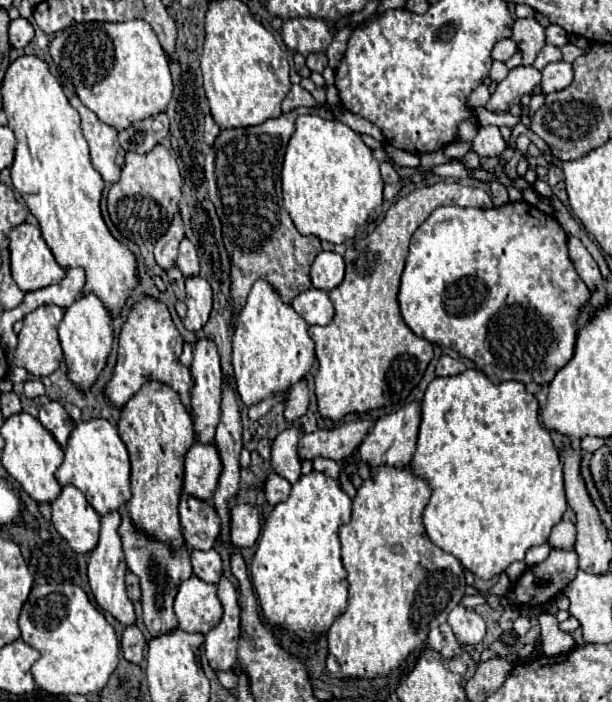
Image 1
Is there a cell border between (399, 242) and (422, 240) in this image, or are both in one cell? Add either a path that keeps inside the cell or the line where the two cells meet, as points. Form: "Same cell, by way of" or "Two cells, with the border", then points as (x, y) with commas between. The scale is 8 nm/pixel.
Two cells, with the border (398, 297), (401, 275), (405, 268), (409, 243), (413, 233), (439, 207), (458, 205), (459, 207), (466, 208)

